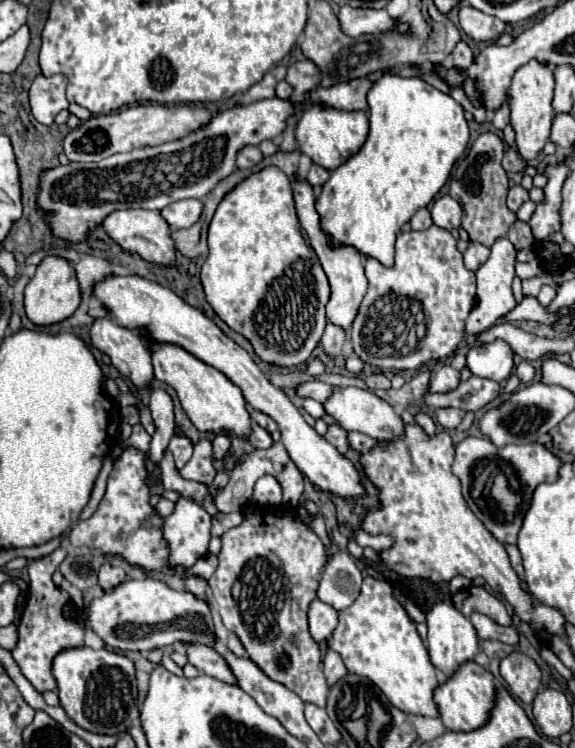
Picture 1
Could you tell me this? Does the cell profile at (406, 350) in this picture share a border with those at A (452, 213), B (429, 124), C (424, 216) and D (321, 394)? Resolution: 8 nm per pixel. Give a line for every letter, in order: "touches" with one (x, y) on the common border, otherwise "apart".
A: touches (444, 228)
B: touches (393, 258)
C: touches (421, 230)
D: apart

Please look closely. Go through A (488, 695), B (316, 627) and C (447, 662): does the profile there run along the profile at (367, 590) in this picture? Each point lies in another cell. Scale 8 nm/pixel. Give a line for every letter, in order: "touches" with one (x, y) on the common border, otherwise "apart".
A: touches (434, 700)
B: touches (334, 627)
C: touches (430, 661)

